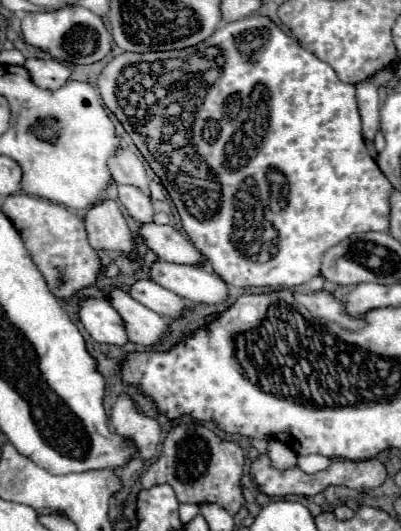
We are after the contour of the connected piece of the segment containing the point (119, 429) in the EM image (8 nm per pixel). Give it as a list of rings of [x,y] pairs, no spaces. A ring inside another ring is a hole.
[[[127,396],[117,398],[109,420],[119,436],[133,442],[143,460],[149,460],[155,454],[159,444],[159,424],[153,418],[137,412]]]

